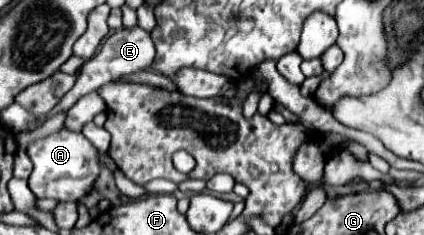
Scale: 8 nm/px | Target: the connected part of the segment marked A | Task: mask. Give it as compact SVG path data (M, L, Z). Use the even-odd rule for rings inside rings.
M61 128L55 134L49 134L41 140L31 142L27 148L27 156L33 162L33 172L29 176L29 188L37 198L77 202L95 190L95 184L101 172L99 152L81 132Z

